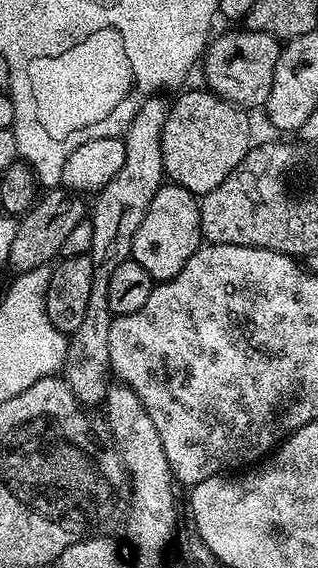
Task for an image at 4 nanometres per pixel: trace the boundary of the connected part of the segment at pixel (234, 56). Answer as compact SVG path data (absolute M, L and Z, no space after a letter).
M232 28L229 34L217 33L202 55L202 70L207 89L241 108L263 107L274 84L274 64L280 55L281 43L266 32Z

